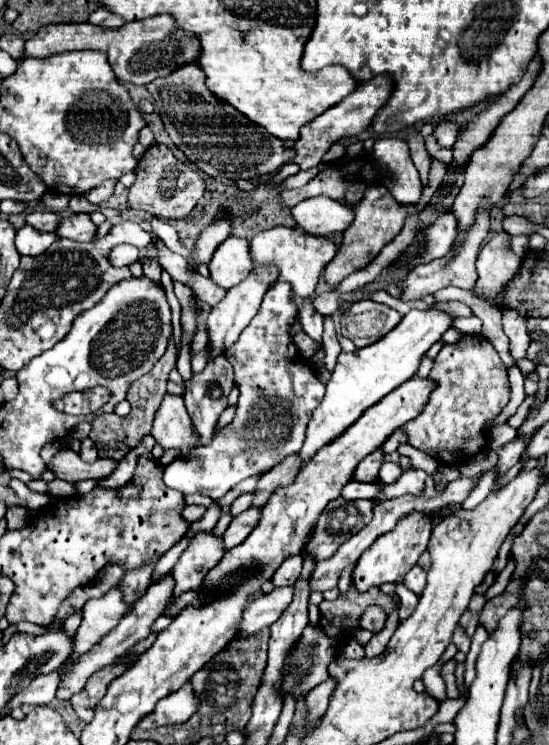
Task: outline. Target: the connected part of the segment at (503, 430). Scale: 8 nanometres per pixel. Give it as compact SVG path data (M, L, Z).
M496 425L490 433L488 433L488 449L500 449L502 445L506 445L508 441L516 439L516 429L508 427L508 425Z

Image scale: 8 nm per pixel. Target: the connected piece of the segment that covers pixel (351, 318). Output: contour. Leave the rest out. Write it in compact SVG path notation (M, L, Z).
M364 299L352 303L342 315L342 335L352 339L356 347L372 345L400 323L400 313L388 305Z

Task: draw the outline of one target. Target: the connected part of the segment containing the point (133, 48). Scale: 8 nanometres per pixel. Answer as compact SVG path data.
M156 15L142 21L132 21L118 29L108 29L102 33L108 35L92 35L92 43L96 43L96 47L92 45L92 49L104 51L116 77L126 83L146 85L156 77L170 75L176 67L194 61L198 55L194 35L176 29L176 23L170 15Z

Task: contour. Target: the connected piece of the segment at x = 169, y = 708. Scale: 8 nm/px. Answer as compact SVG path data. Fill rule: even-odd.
M184 683L176 693L164 697L152 713L138 721L138 729L156 729L170 723L184 723L198 711L198 699L190 683Z

